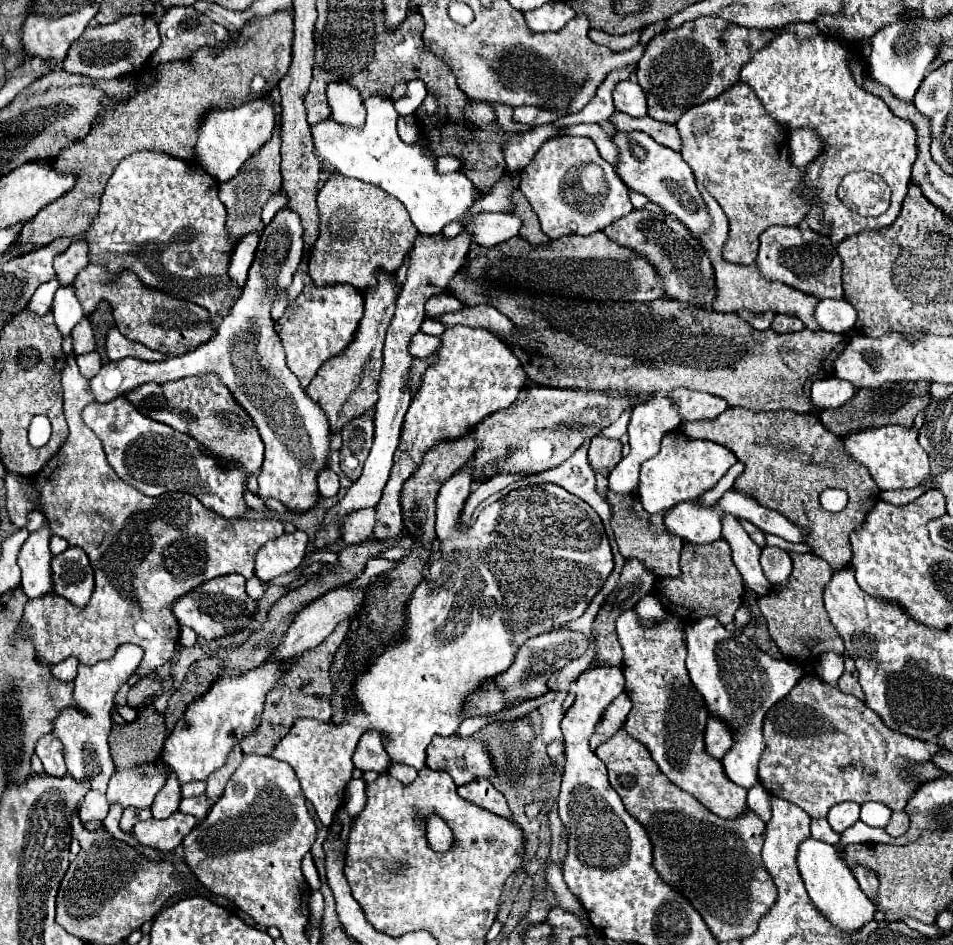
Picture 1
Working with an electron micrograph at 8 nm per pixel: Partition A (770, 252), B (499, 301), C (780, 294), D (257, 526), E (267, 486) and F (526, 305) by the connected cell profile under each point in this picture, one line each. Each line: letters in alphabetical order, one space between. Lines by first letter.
A
B F
C
D
E

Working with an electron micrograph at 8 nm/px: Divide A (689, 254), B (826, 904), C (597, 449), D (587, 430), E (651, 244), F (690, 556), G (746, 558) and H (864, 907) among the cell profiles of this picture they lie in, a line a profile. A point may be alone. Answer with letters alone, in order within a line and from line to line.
A E
B H
C
D
F
G

